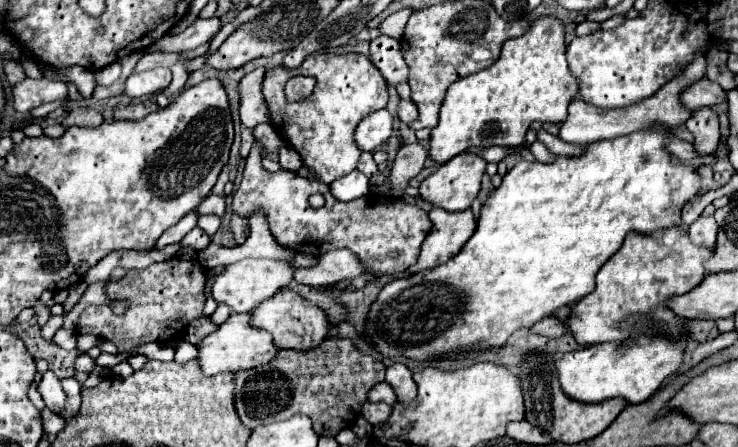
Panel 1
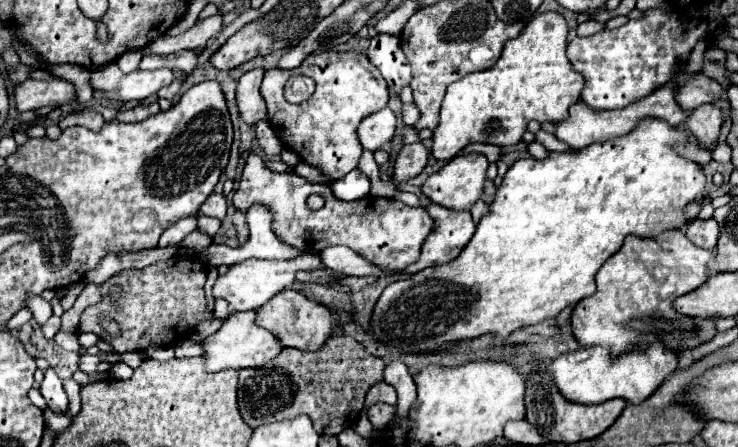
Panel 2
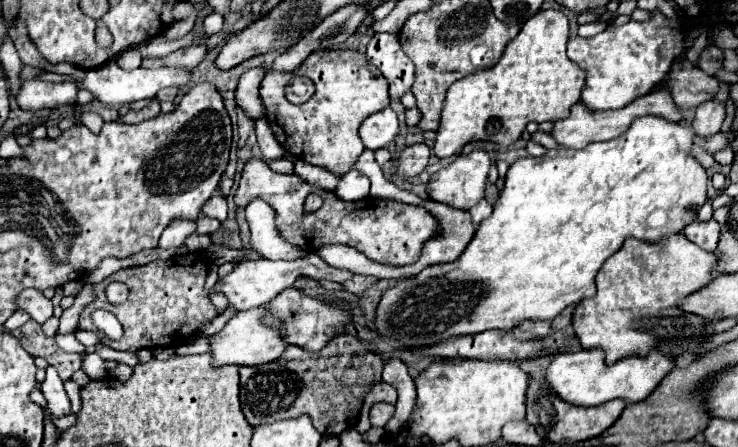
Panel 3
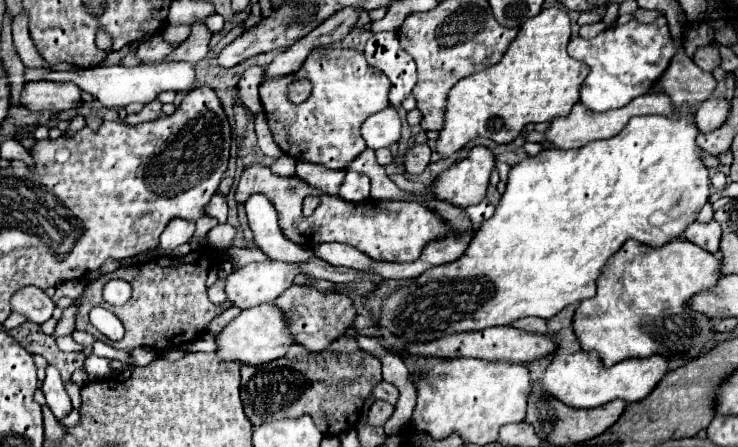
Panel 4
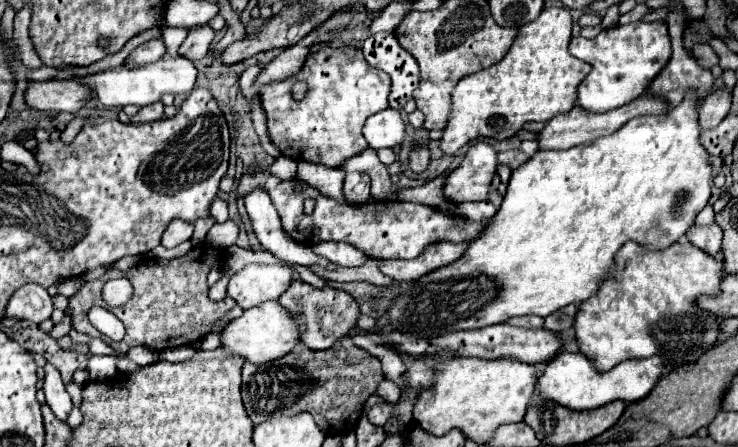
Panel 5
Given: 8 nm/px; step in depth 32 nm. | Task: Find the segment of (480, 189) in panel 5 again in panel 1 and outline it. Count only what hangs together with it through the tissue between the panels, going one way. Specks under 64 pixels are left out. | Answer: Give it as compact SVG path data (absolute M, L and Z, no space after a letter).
M462 152L442 164L434 174L430 174L418 188L418 196L426 202L430 202L436 208L444 208L448 212L460 212L470 208L472 200L478 196L480 184L482 184L482 174L486 170L486 160L480 158L478 154L472 152Z

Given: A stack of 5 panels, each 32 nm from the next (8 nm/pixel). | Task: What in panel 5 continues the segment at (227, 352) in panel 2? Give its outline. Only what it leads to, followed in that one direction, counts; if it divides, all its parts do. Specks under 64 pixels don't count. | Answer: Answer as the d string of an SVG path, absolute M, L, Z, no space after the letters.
M264 302L256 308L244 310L240 318L232 320L224 328L220 344L226 356L240 356L252 364L266 364L286 356L298 344L298 332L294 328L296 320L292 320L284 308L278 308L278 302Z

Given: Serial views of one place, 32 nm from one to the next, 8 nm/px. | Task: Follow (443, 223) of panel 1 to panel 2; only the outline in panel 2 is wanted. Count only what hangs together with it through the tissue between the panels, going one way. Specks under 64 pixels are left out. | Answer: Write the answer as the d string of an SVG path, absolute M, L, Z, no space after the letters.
M430 204L428 214L434 220L434 230L424 240L418 262L414 262L400 274L416 274L424 268L454 260L474 236L476 224L472 222L472 216L468 210L456 212L438 204Z

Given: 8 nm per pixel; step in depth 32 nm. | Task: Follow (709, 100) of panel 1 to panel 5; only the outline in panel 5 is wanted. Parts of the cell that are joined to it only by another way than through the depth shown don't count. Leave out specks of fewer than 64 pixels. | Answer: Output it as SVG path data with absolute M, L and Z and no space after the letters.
M674 12L672 16L668 16L668 26L670 26L670 38L672 38L672 58L668 62L668 66L660 72L660 76L650 84L648 92L646 94L654 94L654 96L664 96L670 106L678 106L686 96L688 92L694 92L698 100L704 100L710 92L712 92L712 86L714 86L714 76L710 70L704 70L698 66L698 62L684 50L682 46L682 32L684 32L684 14L682 12Z

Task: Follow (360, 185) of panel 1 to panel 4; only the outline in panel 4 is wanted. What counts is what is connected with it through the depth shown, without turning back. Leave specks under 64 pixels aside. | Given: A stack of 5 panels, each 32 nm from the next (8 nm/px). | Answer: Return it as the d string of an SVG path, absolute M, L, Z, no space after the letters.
M348 170L338 194L346 202L362 202L370 196L370 178L364 174Z

